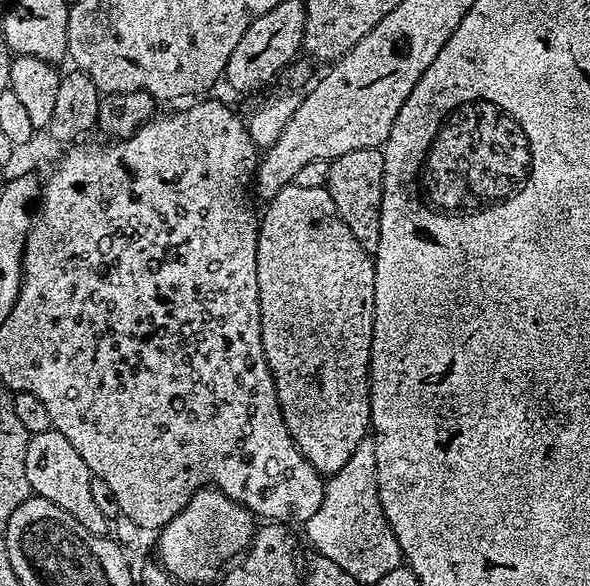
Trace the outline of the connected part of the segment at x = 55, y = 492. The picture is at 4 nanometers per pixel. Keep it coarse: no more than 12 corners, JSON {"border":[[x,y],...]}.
{"border":[[64,434],[30,436],[31,493],[56,502],[84,530],[111,521],[92,499],[90,471]]}

